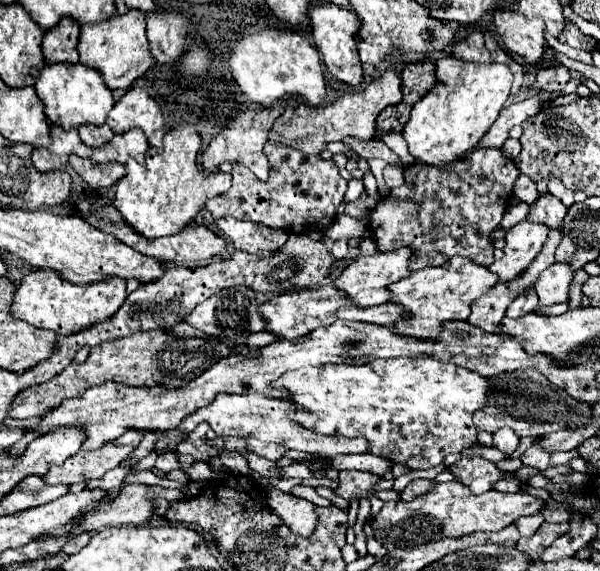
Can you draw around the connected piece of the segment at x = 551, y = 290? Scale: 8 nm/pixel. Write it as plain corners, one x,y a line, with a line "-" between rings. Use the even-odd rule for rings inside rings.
553,264
539,276
535,290
539,294
539,306
553,306
567,302
569,282
573,278
569,264

